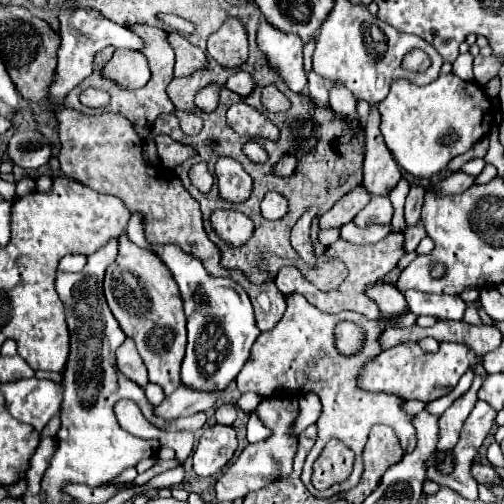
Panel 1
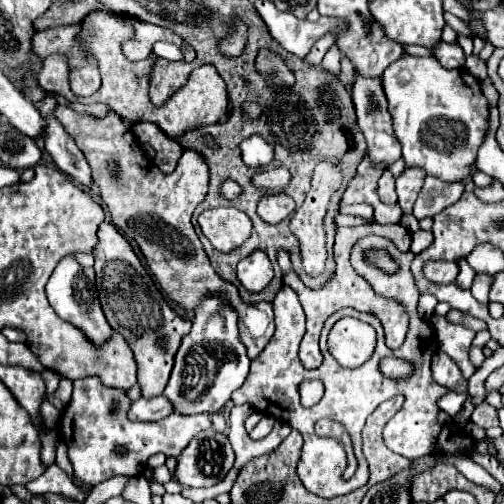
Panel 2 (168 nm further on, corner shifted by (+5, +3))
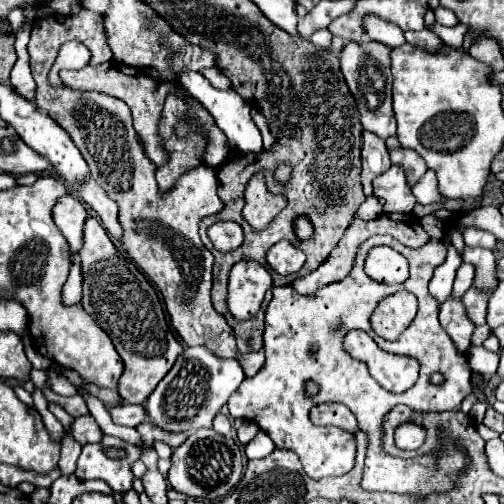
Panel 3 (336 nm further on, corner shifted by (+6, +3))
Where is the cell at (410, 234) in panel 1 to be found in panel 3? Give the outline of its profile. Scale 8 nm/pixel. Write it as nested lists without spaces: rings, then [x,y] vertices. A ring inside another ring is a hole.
[[[428,170],[420,182],[412,188],[412,194],[416,196],[416,202],[426,206],[426,204],[444,204],[446,198],[440,194],[440,190],[436,190],[436,174],[432,170]]]

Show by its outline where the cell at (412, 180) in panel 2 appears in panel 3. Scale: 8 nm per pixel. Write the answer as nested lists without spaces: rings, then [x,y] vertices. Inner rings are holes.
[[[406,148],[392,150],[390,160],[392,160],[392,164],[396,164],[396,166],[400,166],[404,170],[408,186],[414,186],[424,176],[424,172],[428,170],[426,162],[414,150],[406,150]]]

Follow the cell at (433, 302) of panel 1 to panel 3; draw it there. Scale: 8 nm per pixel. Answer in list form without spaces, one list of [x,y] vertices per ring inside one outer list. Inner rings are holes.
[[[466,248],[464,262],[473,264],[475,267],[475,276],[472,286],[476,286],[478,290],[490,290],[496,288],[499,284],[496,278],[496,259],[491,250],[485,248]]]

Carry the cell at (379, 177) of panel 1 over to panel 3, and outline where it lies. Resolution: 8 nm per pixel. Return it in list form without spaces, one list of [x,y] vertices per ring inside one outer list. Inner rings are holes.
[[[348,42],[340,52],[342,74],[348,82],[350,92],[356,98],[360,112],[360,124],[364,130],[386,140],[396,136],[396,118],[392,110],[392,74],[390,74],[390,48],[380,42],[366,42],[362,46]]]

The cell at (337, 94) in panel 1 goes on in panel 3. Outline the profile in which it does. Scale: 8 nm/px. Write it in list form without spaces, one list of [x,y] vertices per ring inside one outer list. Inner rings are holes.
[[[318,30],[314,36],[312,36],[312,44],[320,50],[330,50],[332,48],[332,34],[328,30]]]

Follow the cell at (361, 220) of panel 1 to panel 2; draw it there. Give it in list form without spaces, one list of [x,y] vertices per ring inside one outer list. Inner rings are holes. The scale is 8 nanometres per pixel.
[[[389,170],[381,176],[377,192],[379,192],[381,202],[385,202],[385,204],[395,204],[395,202],[397,202],[397,194],[395,194],[395,176],[393,176]]]

